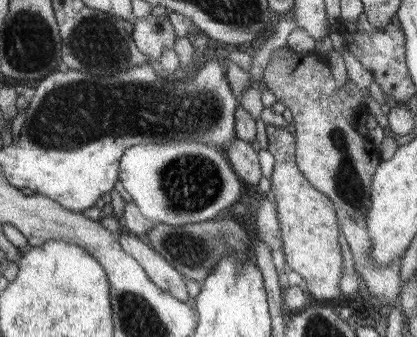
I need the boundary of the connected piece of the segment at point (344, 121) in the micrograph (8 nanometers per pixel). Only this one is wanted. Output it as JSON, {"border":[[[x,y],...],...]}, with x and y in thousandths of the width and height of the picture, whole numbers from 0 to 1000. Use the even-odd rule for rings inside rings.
{"border":[[[703,154],[700,163],[664,169],[638,187],[628,208],[626,246],[657,279],[662,300],[693,323],[707,392],[707,487],[729,531],[758,564],[784,585],[806,614],[815,614],[835,650],[854,668],[875,668],[887,614],[890,531],[911,481],[902,436],[873,404],[851,392],[854,353],[844,338],[878,335],[868,294],[878,294],[878,264],[859,264],[837,234],[827,252],[811,252],[791,223],[777,160],[751,154]]]}

